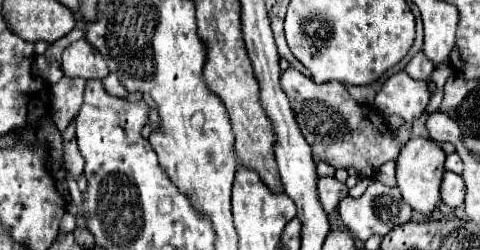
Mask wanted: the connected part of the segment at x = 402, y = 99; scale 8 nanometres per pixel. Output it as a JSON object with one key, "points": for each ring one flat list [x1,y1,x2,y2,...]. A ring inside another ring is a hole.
{"points":[[399,71,383,83,375,97,375,107,387,117,399,115,405,121,413,121,425,111,429,97,425,81,411,79,405,71]]}

